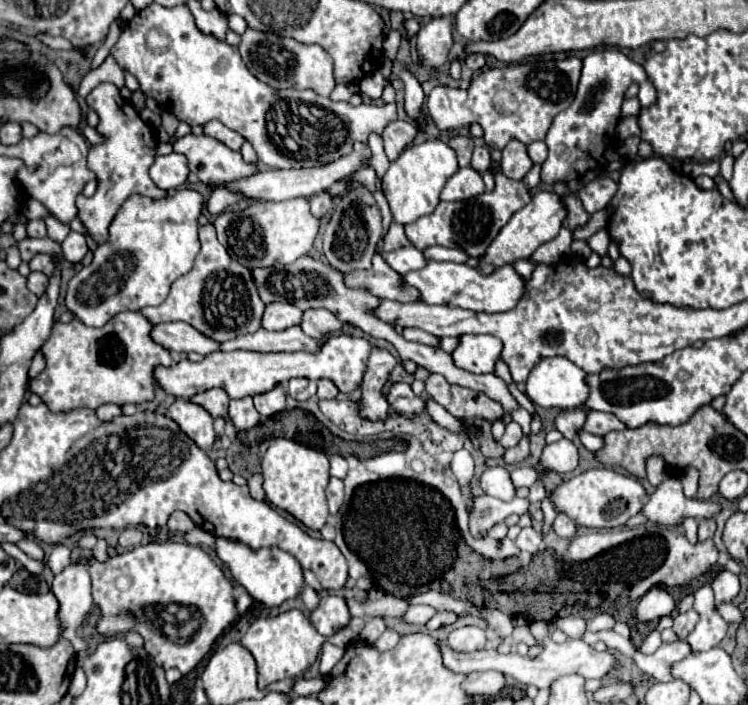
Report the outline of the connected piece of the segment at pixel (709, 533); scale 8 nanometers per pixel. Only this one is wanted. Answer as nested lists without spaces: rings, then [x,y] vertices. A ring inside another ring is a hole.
[[[699,519],[699,541],[705,541],[705,539],[711,539],[715,535],[715,521],[713,519]]]

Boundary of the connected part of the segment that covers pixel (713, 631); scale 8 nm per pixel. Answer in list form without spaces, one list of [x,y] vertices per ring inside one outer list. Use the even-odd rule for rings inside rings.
[[[695,593],[693,609],[699,613],[699,623],[695,629],[687,635],[687,641],[697,651],[709,651],[711,647],[717,647],[721,639],[727,633],[727,623],[717,613],[713,603],[713,593]]]

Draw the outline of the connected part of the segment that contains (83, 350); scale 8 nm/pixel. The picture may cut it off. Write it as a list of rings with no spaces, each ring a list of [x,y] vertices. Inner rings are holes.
[[[119,313],[115,315],[105,327],[87,327],[81,321],[73,319],[69,323],[55,323],[53,333],[49,335],[49,339],[45,341],[45,345],[41,347],[43,355],[45,355],[45,371],[37,377],[37,381],[31,381],[31,391],[37,393],[43,403],[55,411],[55,413],[65,413],[65,411],[73,411],[79,407],[89,407],[89,409],[97,409],[103,403],[143,403],[143,401],[151,401],[155,395],[155,385],[153,385],[153,367],[155,365],[173,365],[173,359],[169,355],[169,351],[163,345],[157,345],[151,337],[153,331],[153,323],[143,317],[141,313]],[[79,355],[111,355],[111,357],[97,357],[97,359],[89,359],[87,363],[79,363]]]

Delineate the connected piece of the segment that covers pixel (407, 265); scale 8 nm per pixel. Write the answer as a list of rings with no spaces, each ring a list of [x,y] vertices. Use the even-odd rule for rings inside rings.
[[[413,245],[397,249],[397,251],[389,251],[389,253],[383,251],[383,257],[397,273],[409,273],[413,269],[423,269],[427,265],[423,251]]]

